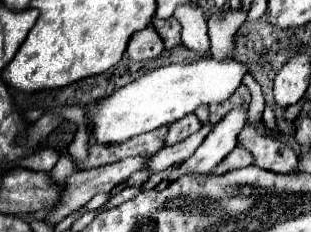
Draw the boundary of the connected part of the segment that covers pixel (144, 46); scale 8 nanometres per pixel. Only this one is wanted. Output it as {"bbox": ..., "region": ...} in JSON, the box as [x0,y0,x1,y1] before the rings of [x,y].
{"bbox":[127,27,163,61],"region":[[[145,27],[143,31],[133,33],[133,37],[129,39],[129,45],[127,45],[127,55],[133,61],[153,59],[153,57],[161,55],[161,51],[163,51],[163,41],[153,27]]]}

